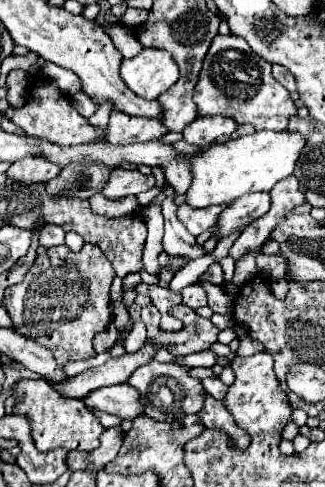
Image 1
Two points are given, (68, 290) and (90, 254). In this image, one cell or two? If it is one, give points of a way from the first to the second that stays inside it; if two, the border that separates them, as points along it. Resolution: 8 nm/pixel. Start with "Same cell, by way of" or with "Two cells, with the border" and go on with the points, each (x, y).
Same cell, by way of (92, 265)

